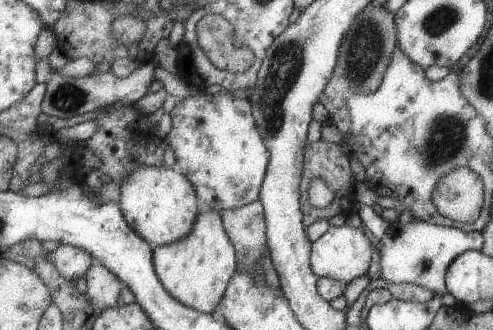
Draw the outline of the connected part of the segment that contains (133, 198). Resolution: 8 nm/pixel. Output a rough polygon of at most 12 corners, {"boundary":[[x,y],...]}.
{"boundary":[[137,166],[120,185],[124,220],[151,246],[192,231],[192,182]]}

